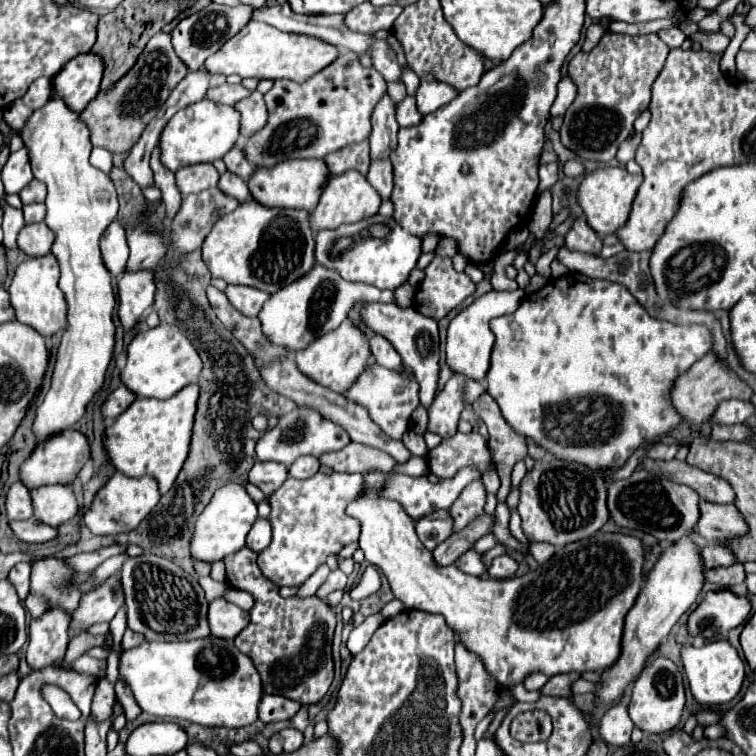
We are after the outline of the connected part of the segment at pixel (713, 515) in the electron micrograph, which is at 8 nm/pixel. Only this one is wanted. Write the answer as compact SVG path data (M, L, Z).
M700 501L698 535L706 543L730 543L748 535L748 523L736 505L714 505Z

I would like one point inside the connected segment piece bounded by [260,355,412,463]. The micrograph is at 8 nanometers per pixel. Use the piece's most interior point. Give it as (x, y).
(286, 378)

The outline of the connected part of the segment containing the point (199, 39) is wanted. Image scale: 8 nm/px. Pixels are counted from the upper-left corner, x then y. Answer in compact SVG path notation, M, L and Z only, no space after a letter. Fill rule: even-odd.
M212 1L208 7L182 19L176 25L176 29L172 31L172 45L174 45L176 55L186 63L186 67L190 71L198 71L202 67L202 63L222 47L222 43L232 39L236 33L240 33L248 25L248 21L252 19L252 13L254 13L254 7L250 7L250 5L228 7L228 5L220 5L220 3Z

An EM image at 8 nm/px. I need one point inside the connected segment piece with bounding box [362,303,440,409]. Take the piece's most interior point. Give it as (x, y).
(415, 336)

